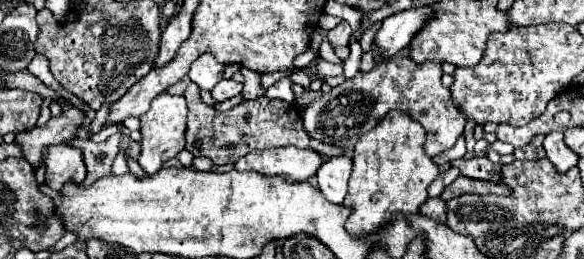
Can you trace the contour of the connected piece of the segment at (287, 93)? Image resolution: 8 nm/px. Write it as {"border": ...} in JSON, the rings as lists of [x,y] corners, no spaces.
{"border":[[[281,79],[281,81],[277,81],[275,85],[271,85],[265,95],[267,95],[269,99],[281,99],[281,101],[293,103],[295,95],[293,95],[291,87],[293,87],[293,81],[291,81],[291,79]]]}

